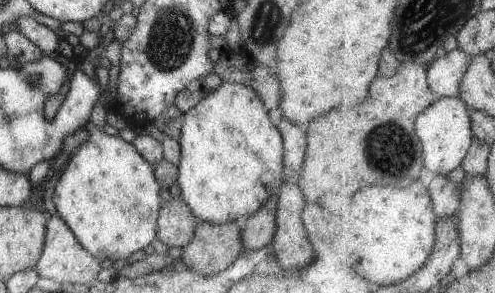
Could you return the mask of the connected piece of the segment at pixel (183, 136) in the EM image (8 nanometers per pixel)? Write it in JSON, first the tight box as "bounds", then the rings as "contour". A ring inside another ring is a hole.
{"bounds":[175,82,283,224],"contour":[[[223,82],[213,89],[213,91],[203,95],[203,98],[193,105],[189,111],[181,115],[181,133],[179,133],[179,161],[177,161],[177,166],[175,167],[175,184],[179,186],[179,191],[181,191],[181,201],[187,205],[187,209],[191,211],[193,217],[197,217],[197,221],[209,221],[209,223],[223,224],[229,223],[229,221],[239,221],[249,217],[251,213],[255,213],[275,191],[283,183],[280,178],[281,174],[281,157],[283,157],[283,147],[281,145],[281,137],[279,137],[279,131],[275,129],[269,120],[269,115],[265,111],[261,101],[257,99],[257,95],[245,87],[245,85],[239,85],[239,83],[229,83]]]}

